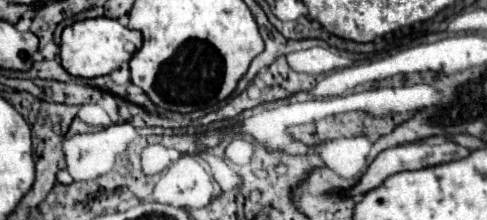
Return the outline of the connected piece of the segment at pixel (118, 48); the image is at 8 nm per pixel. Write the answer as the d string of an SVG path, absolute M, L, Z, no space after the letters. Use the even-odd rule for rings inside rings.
M94 18L94 20L76 22L72 26L66 26L62 32L62 44L60 44L62 66L72 76L82 76L82 78L110 74L112 70L120 68L124 62L132 58L132 52L128 52L126 42L136 42L136 50L138 50L142 46L142 34L138 30L130 30L122 26L118 20L112 18Z

